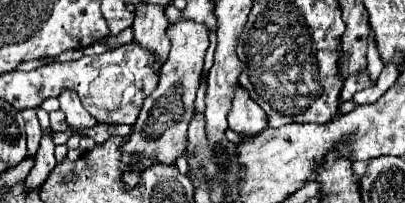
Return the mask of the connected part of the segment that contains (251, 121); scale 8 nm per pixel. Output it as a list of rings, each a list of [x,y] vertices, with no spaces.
[[[237,86],[235,96],[231,100],[231,110],[227,114],[229,128],[239,132],[241,136],[253,136],[259,130],[265,130],[267,116],[259,104],[251,100],[245,88]]]

